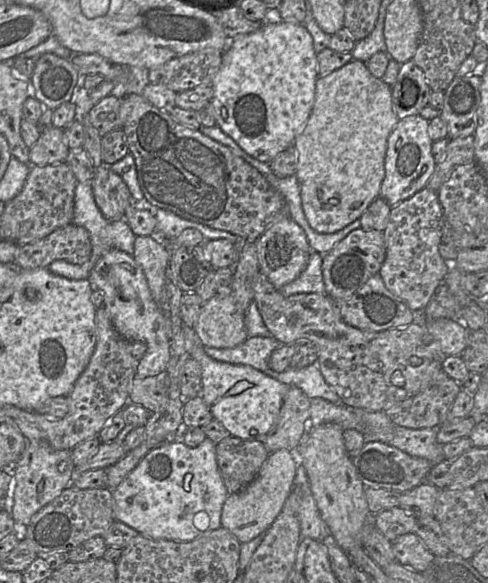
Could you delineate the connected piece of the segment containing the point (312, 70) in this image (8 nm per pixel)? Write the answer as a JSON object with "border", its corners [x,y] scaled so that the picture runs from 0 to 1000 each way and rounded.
{"border":[[[588,36],[541,38],[523,55],[484,62],[455,96],[451,117],[432,142],[443,213],[506,264],[553,280],[602,245],[625,218],[643,182],[652,132],[650,93],[627,46]]]}

